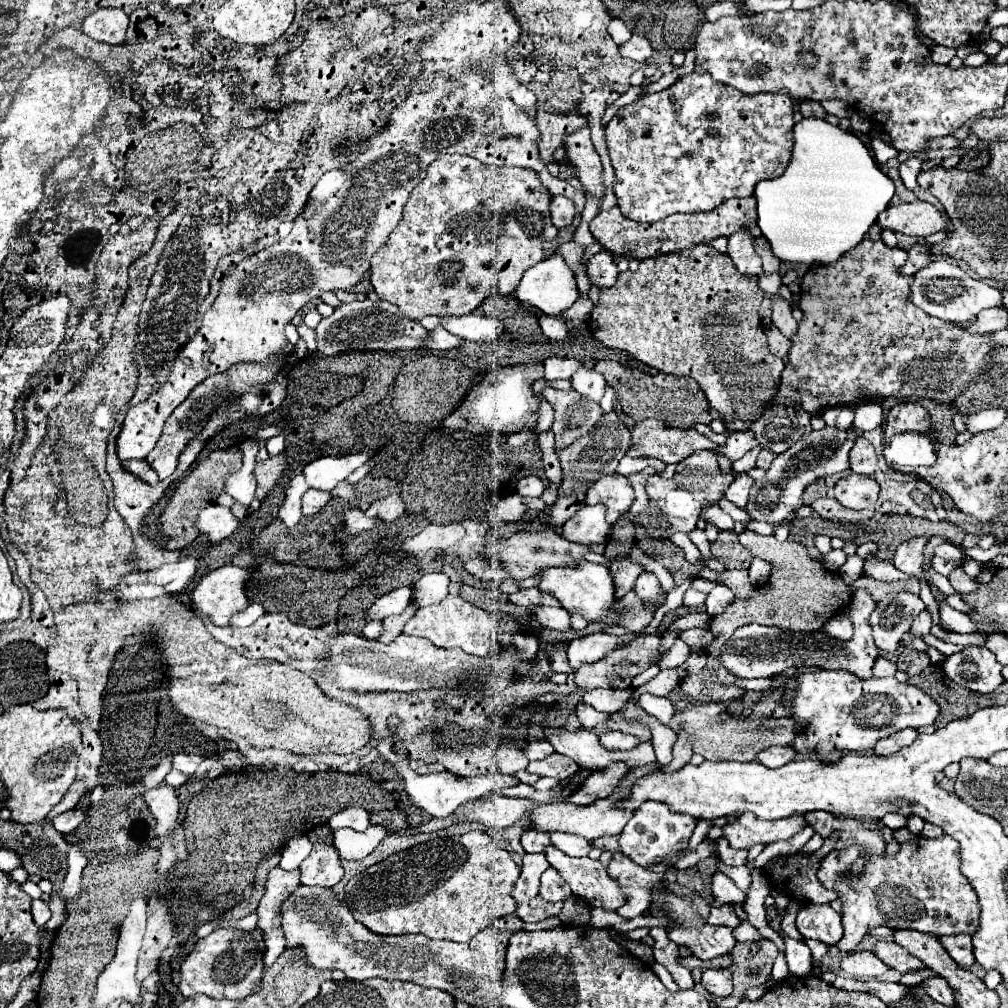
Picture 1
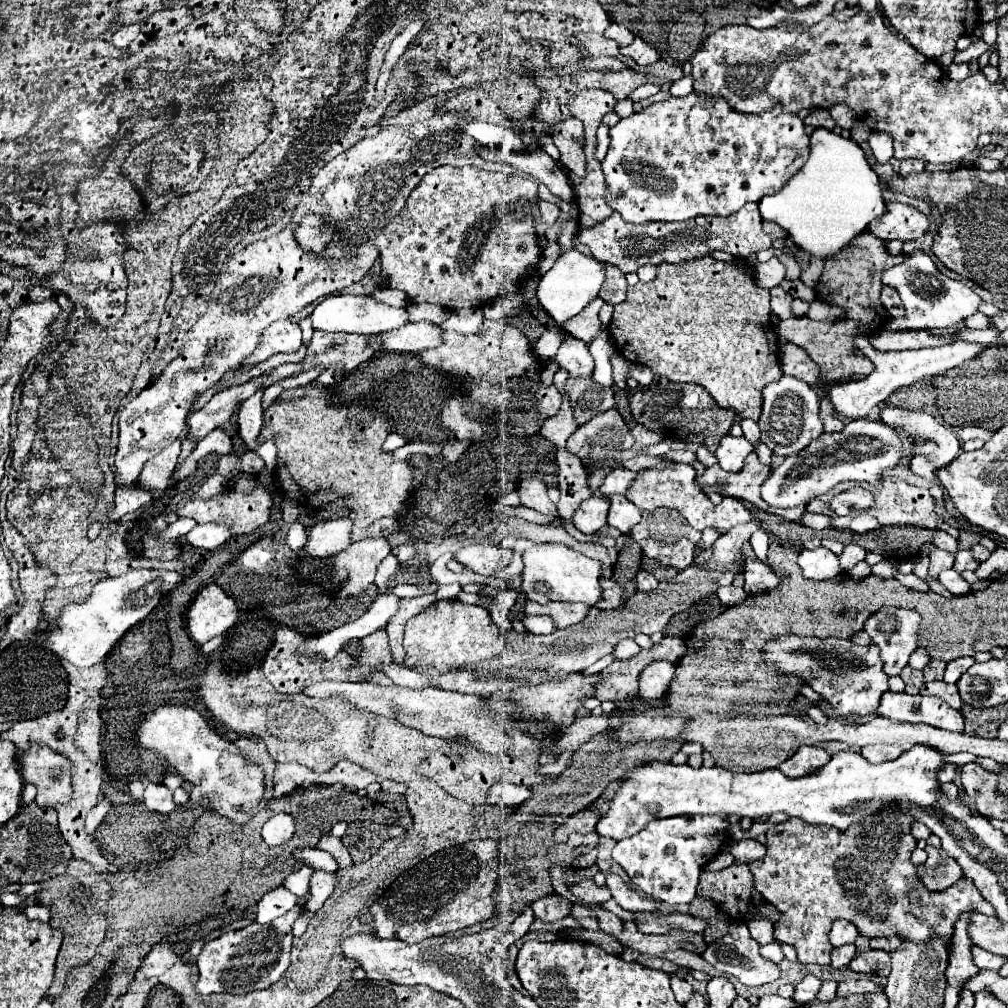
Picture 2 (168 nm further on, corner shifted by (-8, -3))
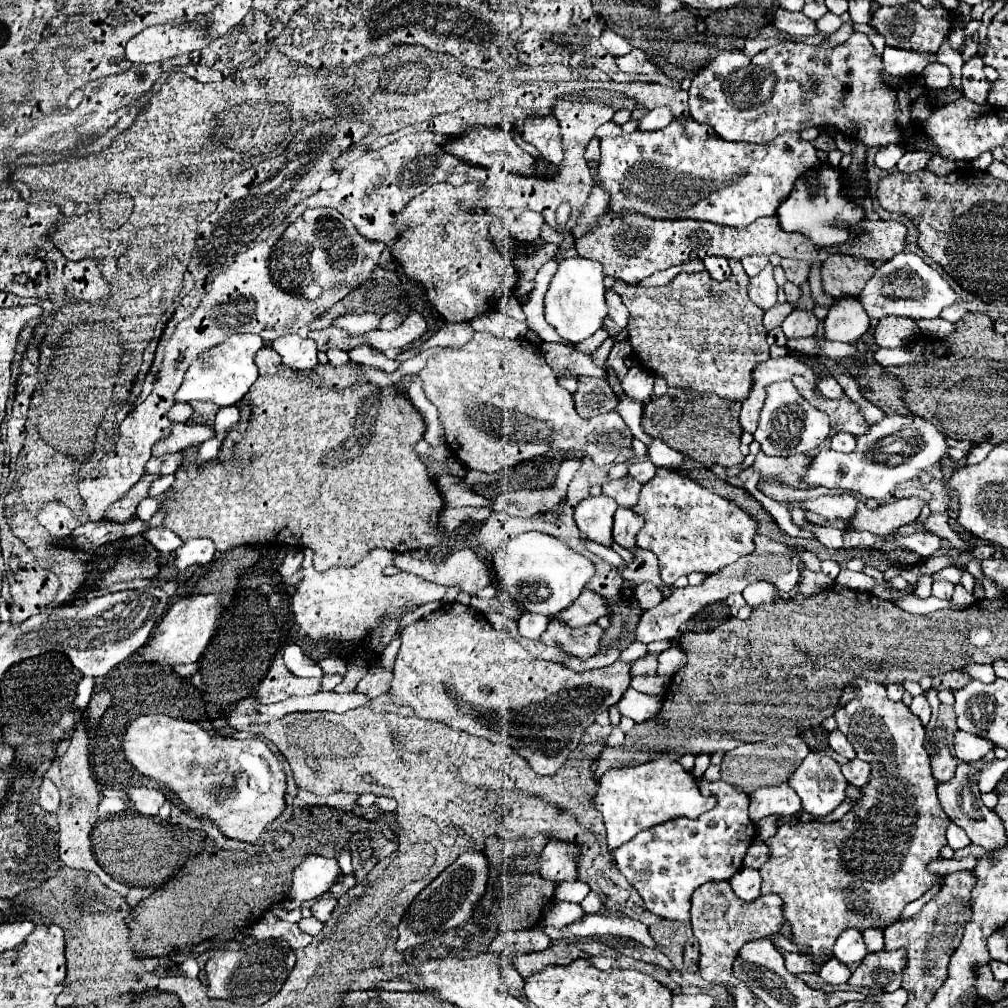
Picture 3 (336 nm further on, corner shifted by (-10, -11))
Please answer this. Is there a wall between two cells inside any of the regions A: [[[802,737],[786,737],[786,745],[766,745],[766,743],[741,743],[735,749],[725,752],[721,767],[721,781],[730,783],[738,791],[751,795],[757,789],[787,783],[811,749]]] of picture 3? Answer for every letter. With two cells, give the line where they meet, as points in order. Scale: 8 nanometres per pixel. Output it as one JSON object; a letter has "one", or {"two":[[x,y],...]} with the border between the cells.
{"A":"one"}

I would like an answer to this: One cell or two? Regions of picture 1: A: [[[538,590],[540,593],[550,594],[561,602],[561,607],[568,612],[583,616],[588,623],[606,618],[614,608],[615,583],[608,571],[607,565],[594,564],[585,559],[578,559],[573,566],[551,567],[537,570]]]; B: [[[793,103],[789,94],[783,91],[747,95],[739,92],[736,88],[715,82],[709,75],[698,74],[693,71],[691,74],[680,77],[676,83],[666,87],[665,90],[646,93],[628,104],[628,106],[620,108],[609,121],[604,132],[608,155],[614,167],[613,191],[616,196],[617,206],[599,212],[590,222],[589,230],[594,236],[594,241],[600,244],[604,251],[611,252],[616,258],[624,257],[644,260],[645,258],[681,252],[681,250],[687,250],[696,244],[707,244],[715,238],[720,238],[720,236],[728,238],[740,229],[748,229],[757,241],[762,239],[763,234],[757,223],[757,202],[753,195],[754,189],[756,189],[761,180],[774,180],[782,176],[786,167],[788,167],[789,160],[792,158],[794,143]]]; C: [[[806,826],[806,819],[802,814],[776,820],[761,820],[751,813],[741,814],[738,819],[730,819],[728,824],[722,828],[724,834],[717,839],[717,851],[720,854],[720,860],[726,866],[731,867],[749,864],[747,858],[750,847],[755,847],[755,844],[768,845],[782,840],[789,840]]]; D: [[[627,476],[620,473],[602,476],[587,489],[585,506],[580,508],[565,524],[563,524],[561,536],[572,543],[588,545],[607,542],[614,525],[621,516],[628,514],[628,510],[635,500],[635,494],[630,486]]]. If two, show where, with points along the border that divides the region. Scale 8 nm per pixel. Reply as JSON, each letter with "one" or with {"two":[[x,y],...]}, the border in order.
{"A":"one","B":{"two":[[752,195],[726,199],[708,211],[676,212],[653,222],[633,221],[616,207]]},"C":{"two":[[723,836],[733,847],[748,849]]},"D":{"two":[[585,504],[600,503],[604,507],[604,518],[610,525]]}}

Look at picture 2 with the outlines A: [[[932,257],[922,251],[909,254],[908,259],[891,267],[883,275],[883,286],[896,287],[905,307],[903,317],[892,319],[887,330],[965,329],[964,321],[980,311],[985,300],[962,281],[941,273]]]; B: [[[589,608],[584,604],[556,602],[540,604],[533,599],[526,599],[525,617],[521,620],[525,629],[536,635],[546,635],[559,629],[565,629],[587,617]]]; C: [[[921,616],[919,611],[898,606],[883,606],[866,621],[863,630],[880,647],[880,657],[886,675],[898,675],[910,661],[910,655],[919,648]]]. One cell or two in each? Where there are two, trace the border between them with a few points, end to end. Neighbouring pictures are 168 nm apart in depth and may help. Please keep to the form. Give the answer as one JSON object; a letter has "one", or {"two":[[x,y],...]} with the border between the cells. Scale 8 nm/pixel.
{"A":"one","B":{"two":[[526,616],[549,614],[554,619],[557,627]]},"C":"one"}

